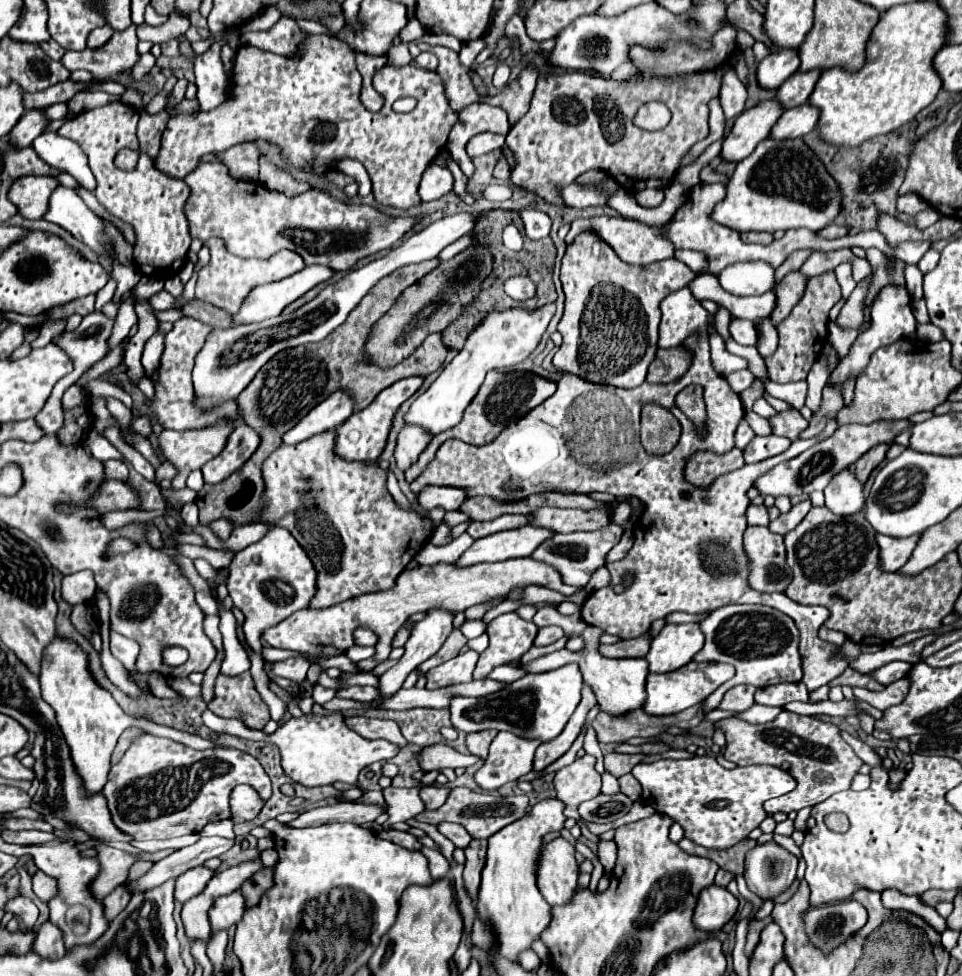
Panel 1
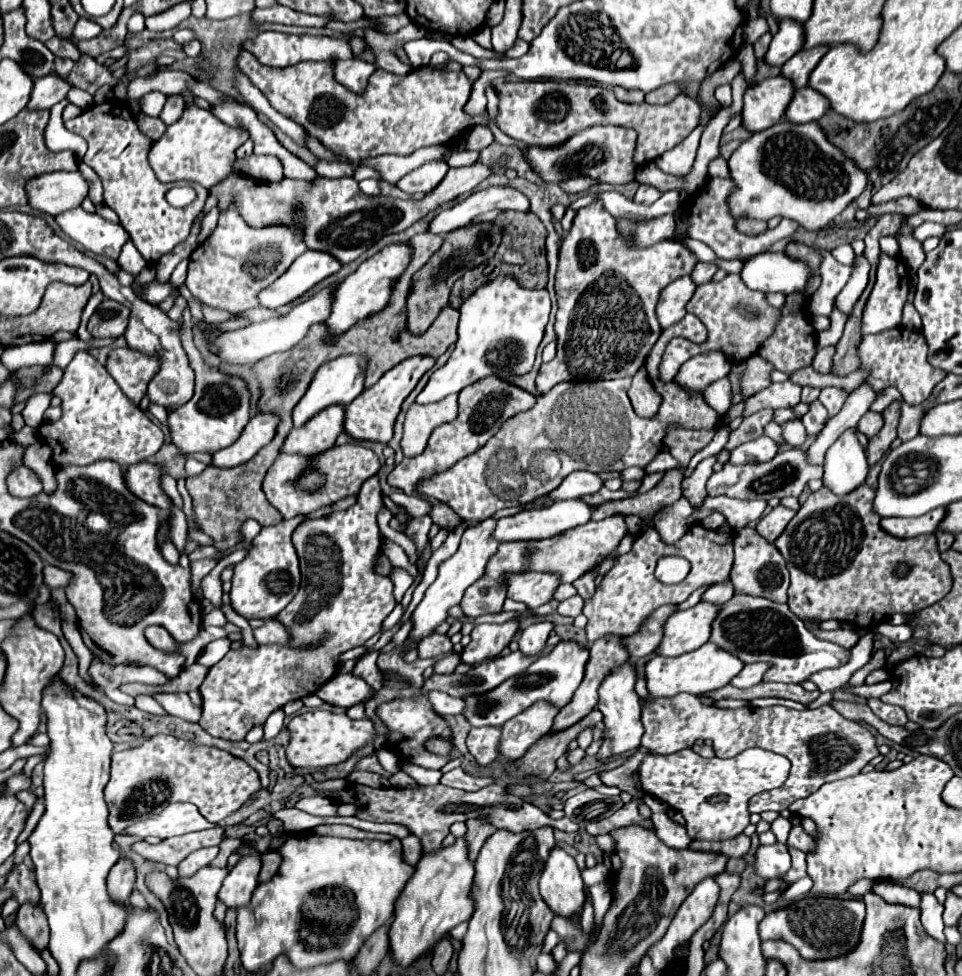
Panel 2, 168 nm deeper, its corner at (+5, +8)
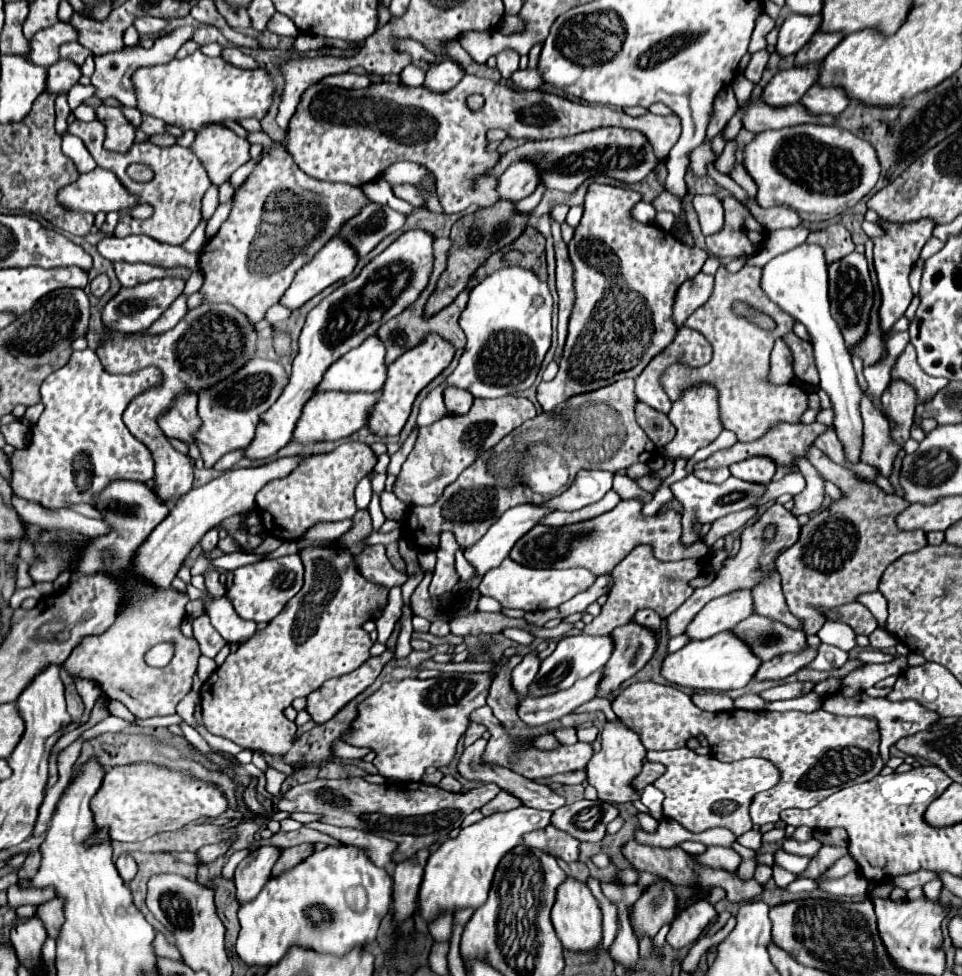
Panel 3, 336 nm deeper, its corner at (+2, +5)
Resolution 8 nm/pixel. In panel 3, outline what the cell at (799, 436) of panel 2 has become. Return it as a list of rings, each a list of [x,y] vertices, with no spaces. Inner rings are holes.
[[[810,447],[808,461],[826,481],[836,483],[844,491],[844,499],[816,513],[808,525],[802,527],[798,543],[780,555],[776,565],[790,611],[798,615],[798,619],[802,617],[806,635],[816,635],[826,621],[816,607],[832,609],[856,601],[860,593],[878,591],[884,569],[900,555],[922,549],[926,545],[926,533],[920,529],[914,529],[914,533],[898,529],[894,517],[910,505],[904,497],[886,495],[878,485],[856,479],[854,473],[832,463],[818,447]]]

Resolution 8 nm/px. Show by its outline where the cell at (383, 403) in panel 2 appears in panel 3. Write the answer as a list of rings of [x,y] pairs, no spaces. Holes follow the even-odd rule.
[[[428,333],[420,341],[420,345],[416,345],[414,349],[410,349],[402,357],[398,357],[394,363],[390,363],[388,365],[388,379],[386,379],[386,385],[382,387],[382,397],[376,403],[374,411],[370,413],[368,427],[380,437],[400,435],[400,431],[402,431],[402,427],[404,427],[404,423],[412,411],[414,399],[434,377],[438,377],[450,365],[454,353],[456,353],[456,349],[450,343],[446,343],[440,335]]]

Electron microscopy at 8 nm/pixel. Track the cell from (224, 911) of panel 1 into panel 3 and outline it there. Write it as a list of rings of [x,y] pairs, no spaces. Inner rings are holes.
[[[262,845],[256,847],[238,867],[236,867],[236,897],[240,903],[252,901],[260,889],[270,879],[270,871],[274,863],[278,861],[282,849],[274,845]]]

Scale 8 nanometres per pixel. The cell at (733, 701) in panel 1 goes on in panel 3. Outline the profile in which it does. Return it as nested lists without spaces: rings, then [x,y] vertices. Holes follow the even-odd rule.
[[[808,635],[806,649],[802,649],[802,653],[782,653],[780,657],[774,657],[774,659],[762,663],[758,673],[756,673],[756,679],[758,681],[784,679],[784,677],[800,671],[802,667],[806,667],[816,657],[818,645],[820,645],[818,635]]]

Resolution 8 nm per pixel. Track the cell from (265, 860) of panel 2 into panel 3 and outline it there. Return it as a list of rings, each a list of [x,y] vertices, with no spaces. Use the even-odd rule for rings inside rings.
[[[302,843],[302,845],[296,845],[296,847],[288,847],[282,851],[280,859],[276,861],[274,869],[272,869],[272,875],[278,877],[280,873],[292,869],[294,865],[298,865],[300,861],[304,861],[306,857],[310,857],[314,853],[314,845],[312,843]]]

